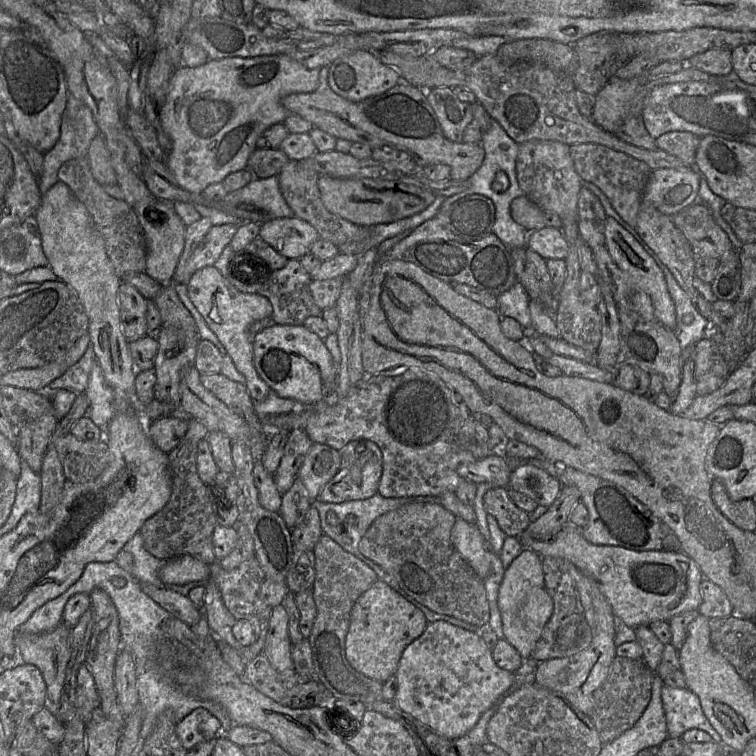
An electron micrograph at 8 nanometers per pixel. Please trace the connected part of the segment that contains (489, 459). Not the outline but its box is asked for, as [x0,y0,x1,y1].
[457,452,511,488]

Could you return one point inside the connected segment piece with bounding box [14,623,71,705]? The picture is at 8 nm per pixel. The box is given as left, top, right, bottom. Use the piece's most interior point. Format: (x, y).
(50, 651)

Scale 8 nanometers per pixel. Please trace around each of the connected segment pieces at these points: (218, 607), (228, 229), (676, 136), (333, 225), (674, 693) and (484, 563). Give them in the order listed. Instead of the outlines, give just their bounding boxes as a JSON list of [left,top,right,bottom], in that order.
[[204,581,243,651],[189,224,238,272],[655,131,700,168],[277,160,369,246],[661,684,723,744],[451,518,491,580]]

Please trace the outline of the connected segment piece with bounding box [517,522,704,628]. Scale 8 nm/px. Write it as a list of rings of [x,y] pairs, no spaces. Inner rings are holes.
[[[570,522],[550,540],[537,540],[530,535],[517,538],[524,549],[573,563],[583,575],[596,582],[616,619],[631,628],[649,626],[659,620],[668,622],[682,612],[698,610],[701,604],[700,584],[704,576],[695,561],[682,551],[633,551],[591,544],[583,537],[581,528]]]

